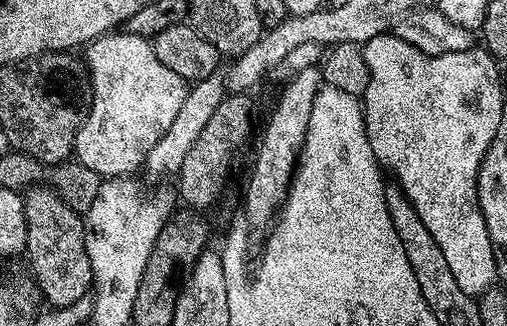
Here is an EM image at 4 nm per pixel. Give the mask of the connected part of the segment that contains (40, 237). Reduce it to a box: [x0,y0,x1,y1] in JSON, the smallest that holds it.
[23,186,92,308]

